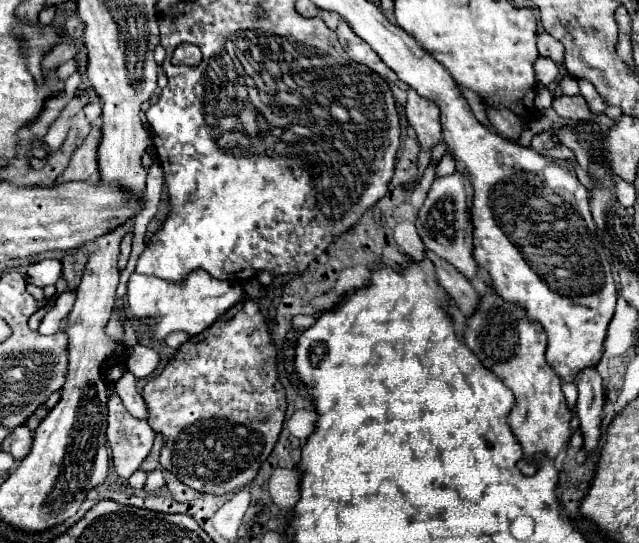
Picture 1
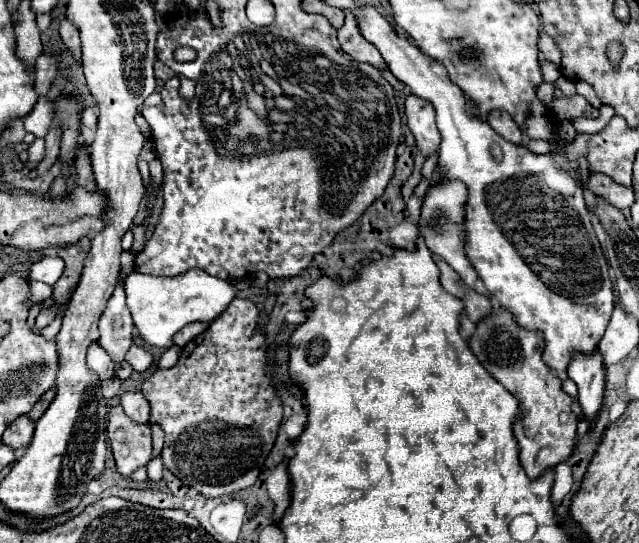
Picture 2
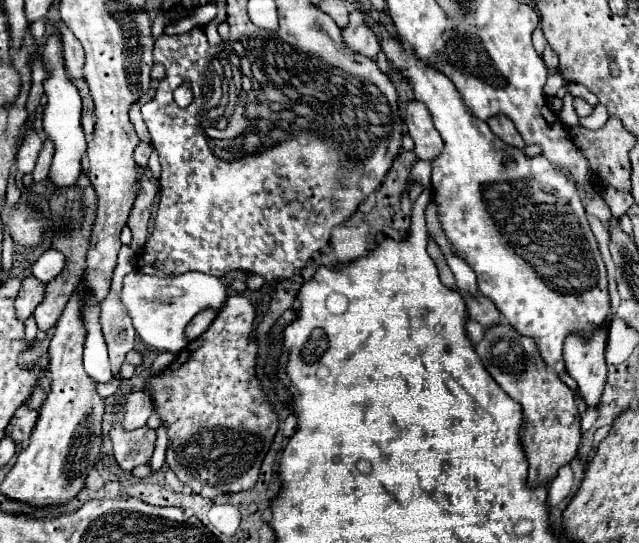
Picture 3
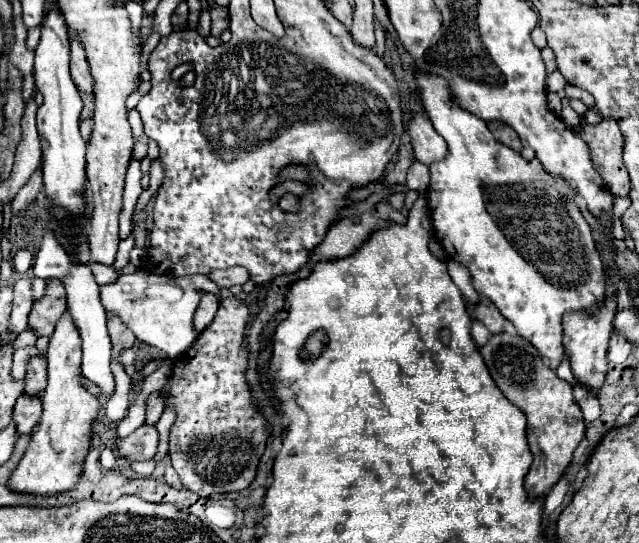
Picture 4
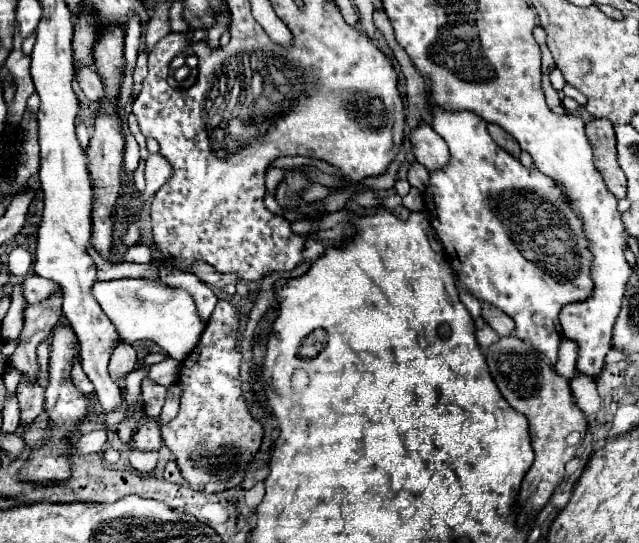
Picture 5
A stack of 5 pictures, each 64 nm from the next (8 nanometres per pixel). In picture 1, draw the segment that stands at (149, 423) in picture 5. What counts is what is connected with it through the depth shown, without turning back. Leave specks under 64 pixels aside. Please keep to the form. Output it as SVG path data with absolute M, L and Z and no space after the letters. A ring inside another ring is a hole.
M118 394L108 398L108 444L112 448L112 460L116 474L122 478L130 478L140 464L148 458L154 430L146 420L138 420L130 416L122 408L122 400Z

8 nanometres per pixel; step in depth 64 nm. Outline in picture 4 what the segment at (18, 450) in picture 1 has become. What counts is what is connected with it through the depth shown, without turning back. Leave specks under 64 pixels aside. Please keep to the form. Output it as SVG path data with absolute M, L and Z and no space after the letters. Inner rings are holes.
M22 394L16 400L14 406L14 422L16 422L16 430L20 434L30 434L32 428L38 424L42 416L42 400L40 396L30 396L30 394Z

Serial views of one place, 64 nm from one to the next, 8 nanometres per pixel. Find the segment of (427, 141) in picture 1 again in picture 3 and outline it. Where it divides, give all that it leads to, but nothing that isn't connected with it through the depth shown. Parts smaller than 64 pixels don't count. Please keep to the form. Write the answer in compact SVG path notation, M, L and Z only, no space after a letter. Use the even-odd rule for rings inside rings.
M410 102L408 112L408 134L414 140L414 152L420 160L436 160L444 150L444 140L432 124L432 116L422 102Z

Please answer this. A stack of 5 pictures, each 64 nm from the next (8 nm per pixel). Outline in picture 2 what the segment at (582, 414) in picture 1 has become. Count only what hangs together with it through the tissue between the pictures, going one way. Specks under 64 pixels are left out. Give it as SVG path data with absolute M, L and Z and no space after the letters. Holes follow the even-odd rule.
M596 348L590 354L574 352L568 364L568 378L578 384L578 402L582 406L582 414L588 420L598 416L604 398L604 362L602 354Z

